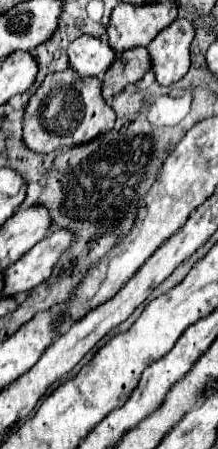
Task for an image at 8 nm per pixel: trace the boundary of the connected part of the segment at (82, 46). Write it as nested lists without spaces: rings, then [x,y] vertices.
[[[82,35],[68,47],[68,63],[82,77],[102,77],[114,59],[116,53],[98,37]]]

